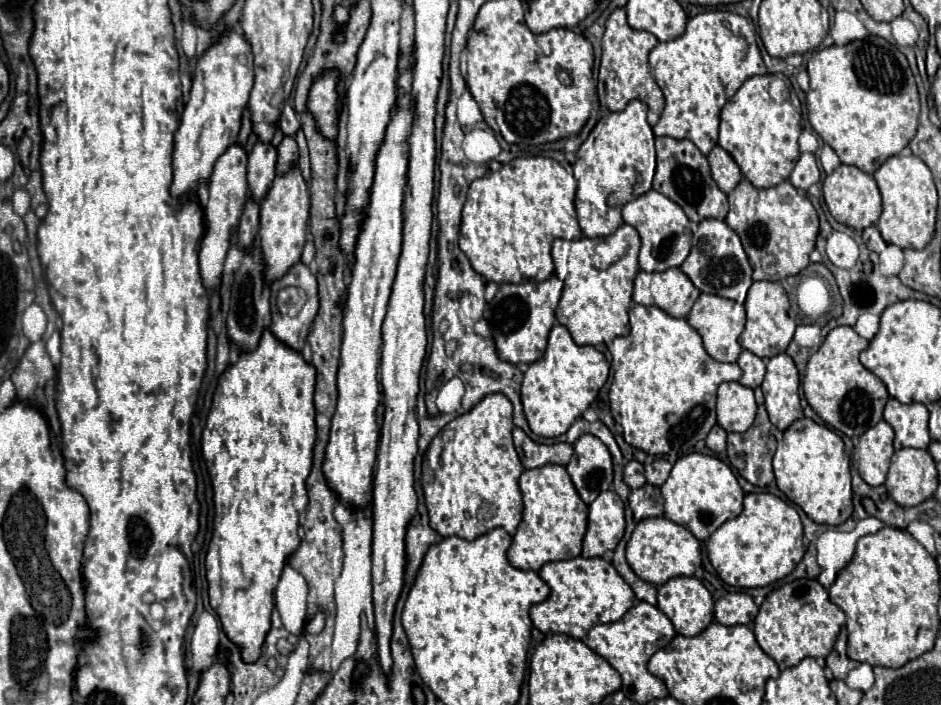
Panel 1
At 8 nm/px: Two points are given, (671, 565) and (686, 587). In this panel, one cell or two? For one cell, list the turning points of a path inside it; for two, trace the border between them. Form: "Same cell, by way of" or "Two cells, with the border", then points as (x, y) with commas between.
Two cells, with the border (657, 587), (662, 586), (662, 584), (665, 584), (666, 582), (668, 582), (668, 580), (671, 580), (672, 578), (677, 578), (680, 576), (693, 577)

